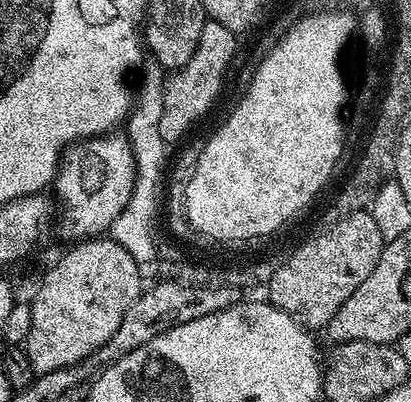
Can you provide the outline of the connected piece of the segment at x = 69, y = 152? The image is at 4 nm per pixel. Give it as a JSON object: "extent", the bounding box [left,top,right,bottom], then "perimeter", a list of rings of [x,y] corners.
{"extent":[55,135,137,239],"perimeter":[[[102,135],[99,137],[91,137],[84,141],[76,142],[66,148],[60,166],[55,178],[55,192],[56,200],[59,202],[59,213],[61,209],[61,233],[65,237],[73,237],[69,239],[92,239],[98,235],[104,234],[106,230],[112,226],[115,218],[119,215],[119,211],[123,211],[123,207],[127,207],[127,199],[131,199],[131,191],[135,187],[135,179],[137,178],[137,164],[135,163],[135,155],[133,149],[129,145],[129,138],[125,135],[120,137],[113,137],[117,135]]]}

